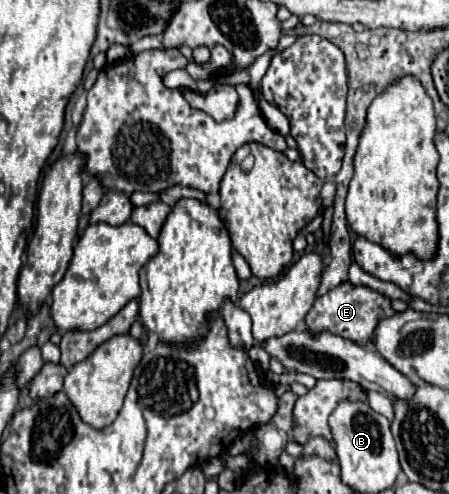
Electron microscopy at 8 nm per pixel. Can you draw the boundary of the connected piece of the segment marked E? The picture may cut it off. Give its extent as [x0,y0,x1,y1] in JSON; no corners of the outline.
[306,283,396,345]

